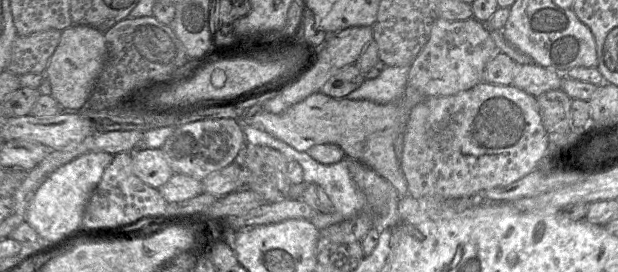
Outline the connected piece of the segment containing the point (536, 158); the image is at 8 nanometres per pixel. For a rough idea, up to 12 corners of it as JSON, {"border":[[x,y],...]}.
{"border":[[480,82],[412,108],[414,198],[479,197],[539,168],[536,97]]}

